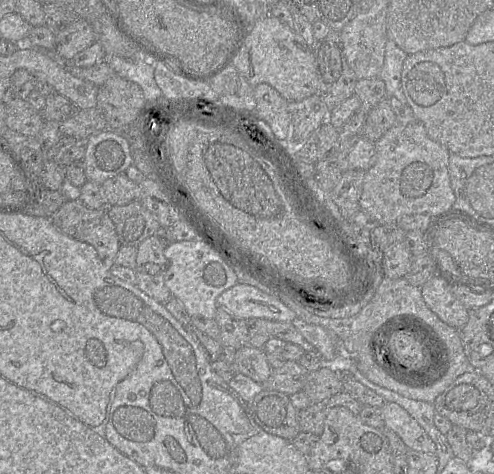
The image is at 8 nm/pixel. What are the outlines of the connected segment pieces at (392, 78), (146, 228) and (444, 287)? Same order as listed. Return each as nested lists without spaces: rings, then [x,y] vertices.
[[[391,39],[385,45],[385,58],[379,77],[384,81],[387,97],[396,97],[402,103],[407,103],[401,88],[403,63],[408,54]]]
[[[138,200],[125,205],[107,206],[106,209],[121,246],[137,247],[160,227],[154,215]]]
[[[434,274],[421,286],[421,293],[430,310],[444,323],[461,329],[468,321],[469,309],[452,293],[451,287]]]

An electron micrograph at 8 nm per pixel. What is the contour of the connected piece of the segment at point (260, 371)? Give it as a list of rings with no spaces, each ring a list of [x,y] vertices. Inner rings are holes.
[[[250,345],[235,352],[234,364],[236,374],[241,373],[258,383],[263,383],[271,375],[272,368],[266,359],[265,351]]]

